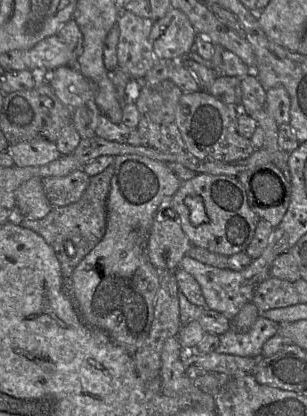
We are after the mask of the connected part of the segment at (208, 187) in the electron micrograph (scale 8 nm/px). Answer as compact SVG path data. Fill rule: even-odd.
M197 174L182 182L171 196L171 208L192 246L231 256L244 252L260 218L250 208L246 192L236 177Z

